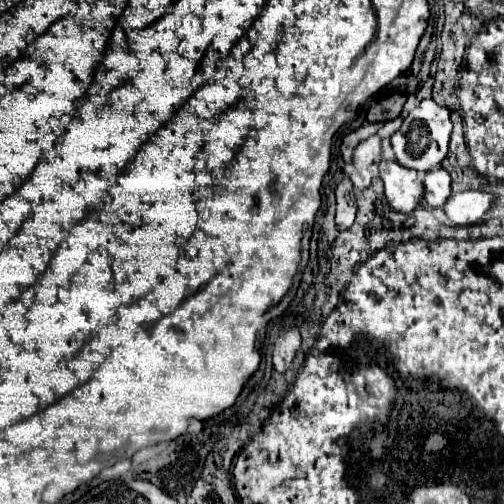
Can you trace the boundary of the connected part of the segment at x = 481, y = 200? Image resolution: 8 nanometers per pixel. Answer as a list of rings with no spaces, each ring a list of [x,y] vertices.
[[[456,192],[450,194],[448,202],[444,204],[444,212],[448,216],[448,220],[454,226],[472,226],[476,224],[490,208],[492,208],[494,196],[488,192]]]

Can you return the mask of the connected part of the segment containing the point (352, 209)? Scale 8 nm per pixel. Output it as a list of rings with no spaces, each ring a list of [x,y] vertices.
[[[344,178],[336,188],[336,224],[346,230],[356,218],[356,196],[352,192],[352,182]]]

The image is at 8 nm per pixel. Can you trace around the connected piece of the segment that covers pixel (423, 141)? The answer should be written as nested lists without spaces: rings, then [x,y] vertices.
[[[426,98],[416,108],[412,108],[408,116],[404,116],[400,130],[390,136],[390,144],[396,152],[396,160],[402,166],[418,170],[418,172],[428,172],[428,170],[438,168],[440,162],[446,158],[450,132],[452,132],[450,110],[438,106],[432,98]]]

